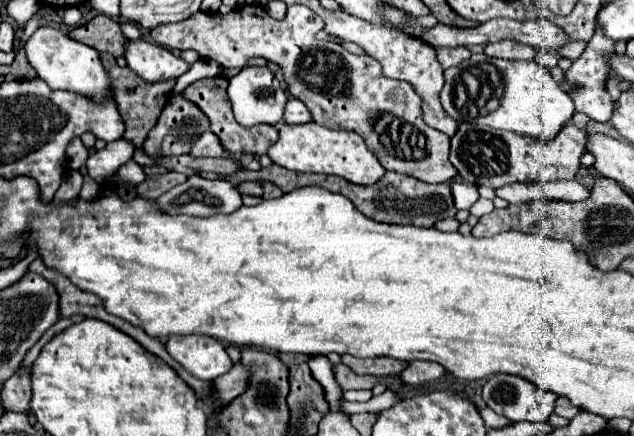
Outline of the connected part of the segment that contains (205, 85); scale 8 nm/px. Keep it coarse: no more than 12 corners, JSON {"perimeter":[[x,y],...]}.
{"perimeter":[[224,75],[186,87],[230,155],[264,155],[278,129],[234,119]]}

